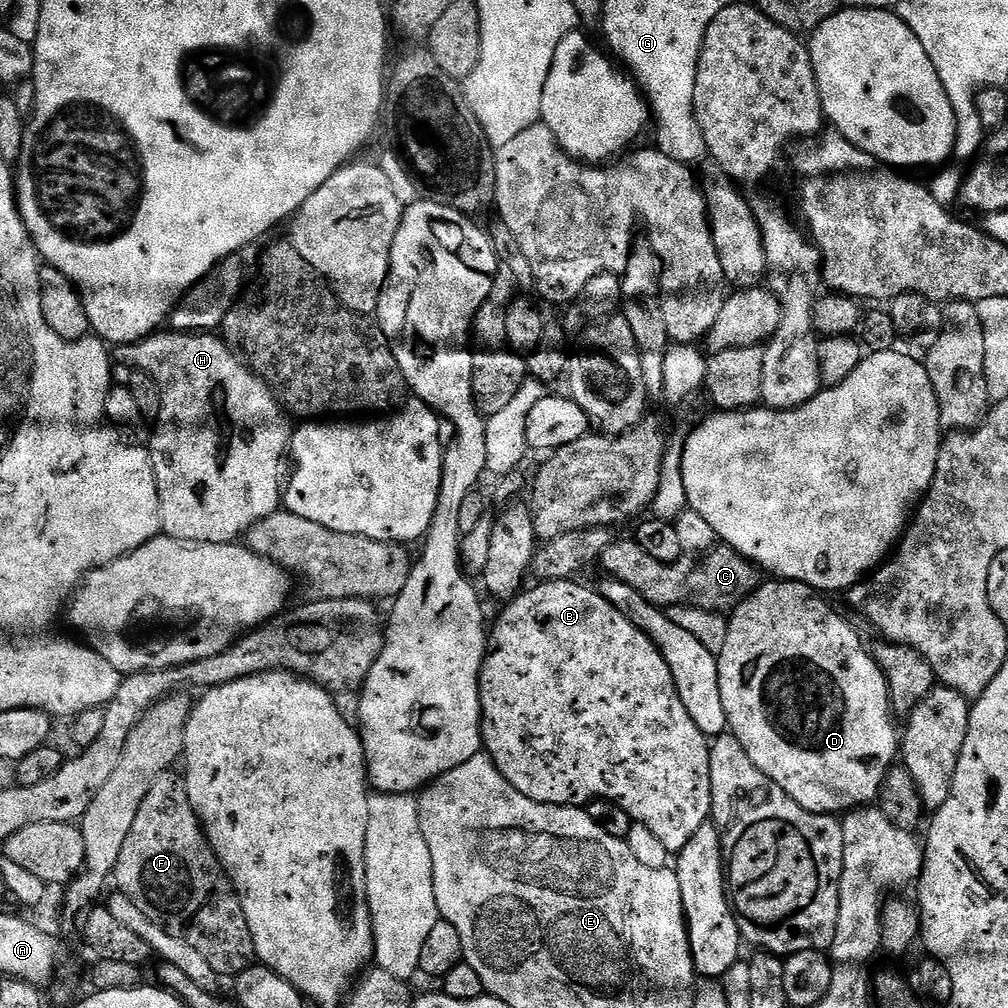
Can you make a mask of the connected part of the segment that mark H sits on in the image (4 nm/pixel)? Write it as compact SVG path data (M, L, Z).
M175 330L157 331L143 340L135 340L132 344L122 344L115 349L115 363L125 364L135 370L150 373L162 390L162 414L155 421L156 433L152 436L150 451L154 462L154 474L160 499L160 527L163 535L185 540L191 544L230 544L239 541L254 524L282 508L282 476L280 480L280 463L289 451L293 425L288 425L289 417L282 411L282 405L275 392L248 367L247 363L227 343L216 334L189 334Z

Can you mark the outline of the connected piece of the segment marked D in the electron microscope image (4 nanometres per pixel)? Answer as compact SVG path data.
M772 578L761 583L755 592L750 593L743 602L732 609L728 616L728 629L726 630L726 646L716 657L718 662L718 690L722 690L722 710L726 710L728 727L731 735L742 742L746 754L750 754L750 762L762 770L794 802L798 802L806 810L822 812L825 814L844 814L849 810L863 808L871 805L879 797L880 788L883 786L888 772L898 760L898 753L902 748L902 736L896 732L897 717L892 711L892 699L888 696L888 683L884 672L880 668L880 661L864 649L860 636L827 604L823 595L817 594L806 584L797 580L781 580Z

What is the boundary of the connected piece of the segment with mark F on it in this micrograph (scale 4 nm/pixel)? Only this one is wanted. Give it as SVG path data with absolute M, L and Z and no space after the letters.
M173 770L157 778L154 786L150 786L150 794L142 798L142 807L138 809L138 818L134 818L134 827L122 845L122 854L118 854L114 884L119 891L150 922L162 926L166 934L174 934L174 938L182 938L194 950L199 950L214 966L216 975L221 978L234 978L242 970L251 968L257 963L254 950L254 938L250 938L250 926L246 926L246 914L242 914L242 902L232 885L232 879L214 854L210 842L200 825L200 819L194 814L194 806L190 806L188 781L179 771Z

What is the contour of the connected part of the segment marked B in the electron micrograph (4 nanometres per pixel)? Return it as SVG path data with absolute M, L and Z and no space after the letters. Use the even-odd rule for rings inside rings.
M545 580L537 583L537 588L529 587L521 591L515 600L503 605L504 613L500 621L490 628L490 647L484 658L480 671L480 709L482 710L482 748L486 755L498 766L502 778L518 790L518 794L526 794L526 798L534 798L534 802L557 804L570 808L584 808L593 800L610 800L622 806L630 818L642 826L646 826L666 846L669 854L679 854L698 834L703 824L709 823L712 814L712 787L710 786L710 747L709 737L694 726L694 718L686 714L686 706L678 698L678 690L674 686L674 678L670 674L670 666L666 666L666 658L650 642L650 638L642 630L638 630L622 613L614 610L610 602L600 595L595 587L583 588L571 580Z

